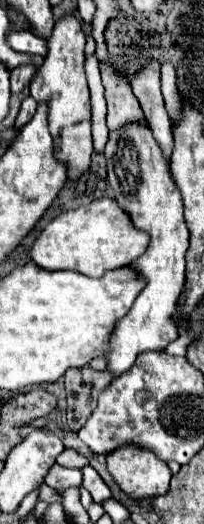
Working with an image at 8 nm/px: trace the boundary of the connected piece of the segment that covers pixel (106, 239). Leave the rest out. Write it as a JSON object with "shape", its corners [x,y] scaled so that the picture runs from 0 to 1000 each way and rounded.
{"shape":[[[505,376],[279,410],[181,452],[152,475],[152,494],[230,517],[319,513],[426,529],[505,529],[515,517],[613,510],[691,490],[711,468],[730,468],[730,452],[681,437],[652,437],[652,422],[632,422],[632,410],[574,384]]]}

